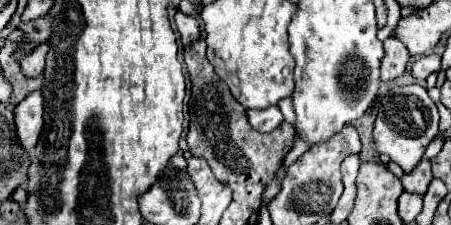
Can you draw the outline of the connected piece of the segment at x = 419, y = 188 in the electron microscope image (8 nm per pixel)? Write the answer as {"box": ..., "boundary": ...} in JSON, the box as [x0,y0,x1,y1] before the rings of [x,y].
{"box":[400,159,432,195],"boundary":[[[422,159],[422,161],[416,165],[416,169],[414,169],[412,173],[408,173],[408,175],[402,175],[400,181],[402,181],[404,191],[424,195],[424,191],[428,189],[428,183],[432,181],[430,161],[428,161],[428,159]]]}

